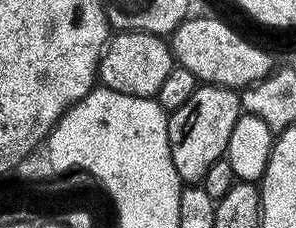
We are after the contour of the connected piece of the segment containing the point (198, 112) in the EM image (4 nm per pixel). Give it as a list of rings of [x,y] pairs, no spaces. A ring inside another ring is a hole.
[[[198,83],[195,94],[191,94],[190,100],[183,102],[179,110],[168,113],[171,162],[175,162],[180,180],[186,185],[204,181],[207,170],[224,157],[231,142],[231,130],[235,130],[235,122],[241,115],[241,97],[234,89],[203,83]]]

